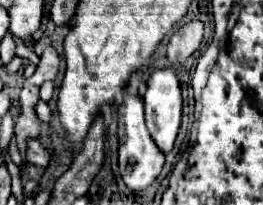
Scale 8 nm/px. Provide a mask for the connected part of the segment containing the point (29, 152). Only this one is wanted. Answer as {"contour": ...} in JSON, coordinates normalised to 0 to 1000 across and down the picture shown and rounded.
{"contour":[[[129,673],[99,683],[99,780],[137,810],[183,810],[183,732]]]}

